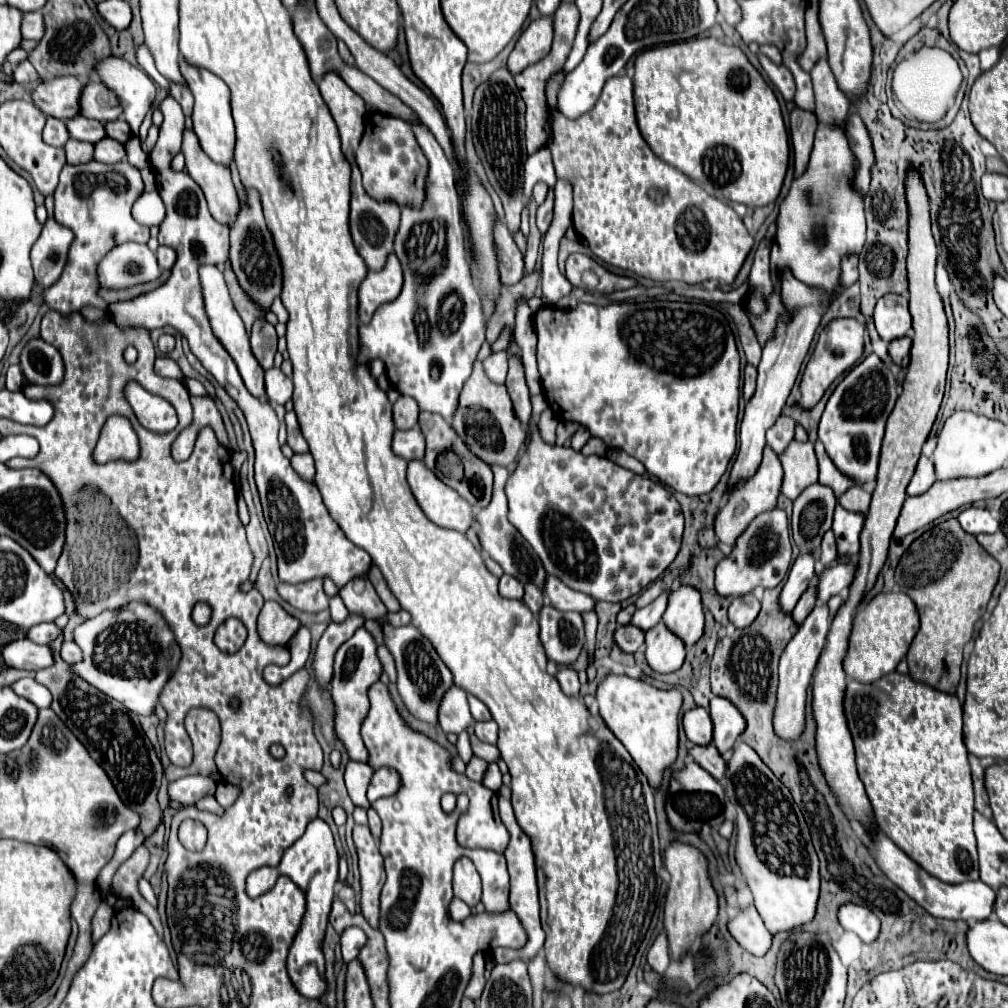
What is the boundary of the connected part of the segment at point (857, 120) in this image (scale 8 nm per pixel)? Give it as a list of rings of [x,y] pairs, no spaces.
[[[851,115],[847,119],[845,131],[847,131],[847,137],[851,141],[851,149],[853,149],[855,157],[859,159],[859,171],[857,171],[855,183],[859,185],[859,189],[863,193],[867,193],[867,189],[869,189],[869,169],[873,165],[873,149],[871,149],[869,133],[867,133],[859,115]]]

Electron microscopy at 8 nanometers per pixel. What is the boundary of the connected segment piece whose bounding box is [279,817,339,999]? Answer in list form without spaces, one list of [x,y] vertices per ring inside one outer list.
[[[319,817],[309,821],[305,835],[287,849],[287,853],[283,855],[283,859],[279,863],[279,873],[291,877],[299,887],[305,889],[305,895],[307,895],[305,919],[295,937],[293,949],[289,951],[287,969],[289,969],[291,981],[295,983],[299,993],[309,999],[321,999],[327,993],[325,957],[321,951],[321,941],[325,935],[325,925],[327,925],[327,917],[331,911],[335,883],[337,883],[337,865],[339,865],[339,855],[337,855],[337,847],[333,841],[333,833],[331,833],[329,825]]]

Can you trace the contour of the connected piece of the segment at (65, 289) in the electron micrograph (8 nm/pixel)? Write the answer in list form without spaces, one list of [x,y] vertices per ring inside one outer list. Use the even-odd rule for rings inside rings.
[[[91,161],[87,165],[65,165],[55,191],[55,219],[59,225],[69,227],[75,241],[69,247],[65,269],[55,285],[45,291],[45,303],[59,313],[79,311],[83,305],[107,307],[103,299],[97,297],[95,289],[95,263],[123,241],[147,243],[149,227],[139,225],[131,217],[131,205],[135,197],[143,191],[143,179],[139,169],[127,161],[119,165],[101,165]]]

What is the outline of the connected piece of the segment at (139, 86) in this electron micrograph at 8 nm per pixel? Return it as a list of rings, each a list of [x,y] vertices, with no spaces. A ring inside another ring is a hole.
[[[111,57],[109,61],[101,63],[97,73],[101,75],[103,83],[117,93],[119,101],[123,103],[125,121],[131,125],[133,133],[139,135],[139,125],[149,113],[157,93],[155,83],[145,71],[119,57]]]

